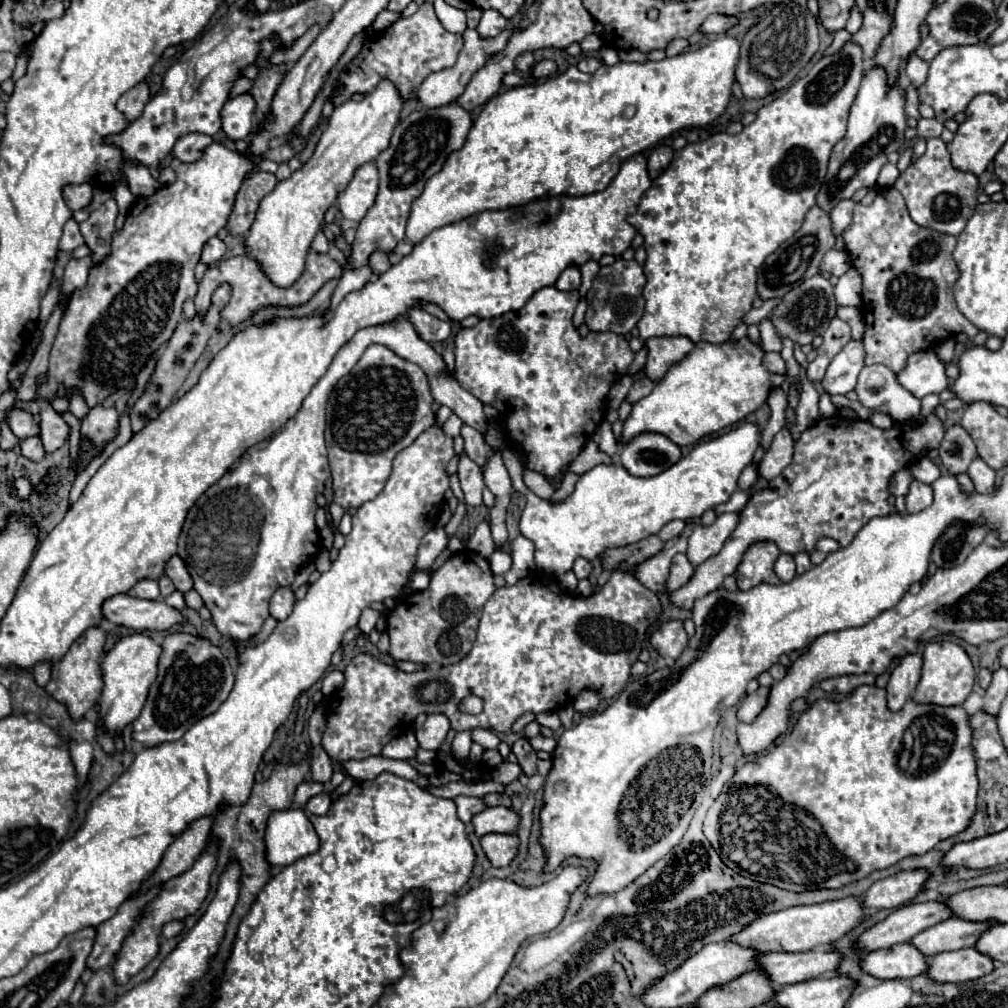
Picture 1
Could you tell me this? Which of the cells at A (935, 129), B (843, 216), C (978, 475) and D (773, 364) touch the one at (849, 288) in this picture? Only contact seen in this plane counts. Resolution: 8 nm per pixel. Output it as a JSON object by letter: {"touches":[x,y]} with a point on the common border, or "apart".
{"A":"apart","B":"apart","C":"apart","D":"apart"}

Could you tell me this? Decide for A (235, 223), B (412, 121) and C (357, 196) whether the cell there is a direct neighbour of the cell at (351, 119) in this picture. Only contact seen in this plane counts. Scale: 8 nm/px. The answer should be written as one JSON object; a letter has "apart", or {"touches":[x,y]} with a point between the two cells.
{"A":{"touches":[258,207]},"B":{"touches":[389,141]},"C":{"touches":[351,178]}}

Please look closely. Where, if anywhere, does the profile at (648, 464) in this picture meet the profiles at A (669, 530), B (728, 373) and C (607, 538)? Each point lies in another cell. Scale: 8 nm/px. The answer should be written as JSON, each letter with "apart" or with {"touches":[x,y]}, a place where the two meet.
{"A":"apart","B":{"touches":[653,432]},"C":{"touches":[647,476]}}

